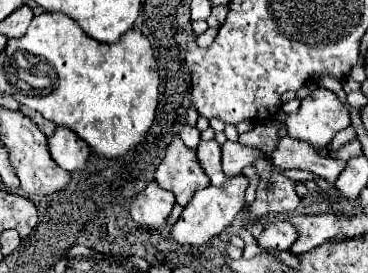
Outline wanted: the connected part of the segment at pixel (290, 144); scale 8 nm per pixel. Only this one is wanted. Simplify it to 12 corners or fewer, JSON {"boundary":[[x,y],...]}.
{"boundary":[[279,139],[275,171],[303,169],[335,183],[345,161],[319,155],[309,143]]}

